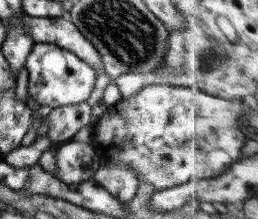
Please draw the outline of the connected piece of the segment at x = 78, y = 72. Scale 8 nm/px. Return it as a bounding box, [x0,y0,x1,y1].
[24,43,95,108]

